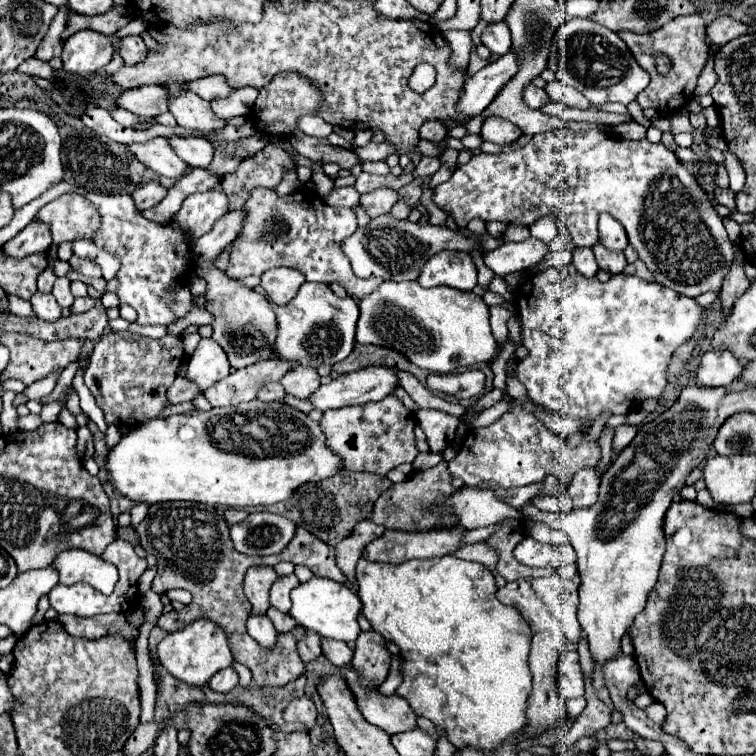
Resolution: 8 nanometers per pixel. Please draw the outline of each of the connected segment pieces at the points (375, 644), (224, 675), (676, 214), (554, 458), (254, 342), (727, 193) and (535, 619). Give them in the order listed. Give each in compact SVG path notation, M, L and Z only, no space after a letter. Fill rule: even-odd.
M376 630L360 632L356 638L356 650L352 658L352 666L360 670L364 686L378 688L390 670L392 654L386 648L386 640Z
M234 668L220 670L220 672L216 672L216 676L212 676L208 686L214 692L230 692L230 690L234 690L238 686L238 672Z
M570 128L536 134L520 150L472 156L468 164L454 170L448 182L434 188L432 202L450 214L460 228L466 228L474 218L528 228L540 218L552 214L558 222L566 224L576 246L588 248L592 248L592 244L598 240L598 216L608 212L624 226L630 246L654 274L654 280L690 298L710 290L718 292L734 260L734 244L728 240L720 216L716 214L706 192L696 182L694 174L662 142L652 144L646 138L624 140L600 130L572 132Z
M504 394L502 400L510 404L510 410L490 426L470 430L464 436L460 452L448 464L450 474L454 478L460 478L466 486L476 486L480 482L492 480L502 488L518 488L532 482L542 482L548 472L556 474L560 482L568 484L572 474L576 474L580 468L596 466L600 460L600 446L596 442L584 440L582 444L570 448L560 436L548 430L542 420L524 410L510 394Z
M202 264L196 268L196 274L202 276L208 286L206 286L206 304L208 304L208 312L214 314L214 334L212 338L224 348L228 360L230 360L230 366L232 368L244 368L244 366L250 366L250 364L256 364L262 360L262 356L272 356L274 354L274 342L276 342L276 336L278 336L278 322L276 322L276 312L272 310L272 304L258 292L238 284L236 280L228 278L224 272L220 272L214 264Z
M716 188L714 190L714 200L718 204L724 204L726 208L730 208L730 212L736 210L736 194L730 188Z
M528 580L508 582L504 588L498 590L496 596L502 604L514 606L532 630L532 648L530 648L530 658L528 660L530 660L530 670L532 670L532 678L534 678L534 690L528 698L526 732L528 734L544 732L546 728L556 726L560 722L560 718L564 716L564 712L566 712L566 708L562 706L562 696L560 696L560 692L556 692L556 662L558 662L558 656L564 652L564 642L566 642L564 632L560 632L560 626L550 618L544 604L536 598L536 594L534 594Z

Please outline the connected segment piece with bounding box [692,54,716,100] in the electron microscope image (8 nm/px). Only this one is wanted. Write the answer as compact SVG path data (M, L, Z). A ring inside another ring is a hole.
M710 54L710 56L708 56L708 62L706 62L706 66L704 66L704 70L702 70L702 72L700 72L700 76L698 76L698 86L694 88L694 94L692 94L692 98L696 100L696 98L700 98L700 96L708 94L708 92L714 88L714 84L716 84L714 56Z

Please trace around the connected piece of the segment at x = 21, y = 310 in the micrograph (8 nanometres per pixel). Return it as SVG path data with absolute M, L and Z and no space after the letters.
M10 296L8 300L10 300L10 310L12 310L16 316L20 316L20 318L36 318L28 300L22 300L22 298L18 298L18 296Z

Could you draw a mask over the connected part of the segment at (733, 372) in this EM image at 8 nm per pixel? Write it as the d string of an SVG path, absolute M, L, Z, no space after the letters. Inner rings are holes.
M706 352L696 368L696 386L718 388L728 386L740 376L742 362L736 360L730 352Z

